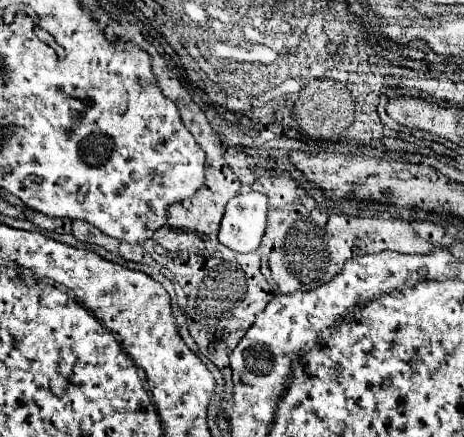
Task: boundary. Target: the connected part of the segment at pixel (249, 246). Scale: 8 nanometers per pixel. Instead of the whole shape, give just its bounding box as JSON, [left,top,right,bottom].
[219,189,269,253]

